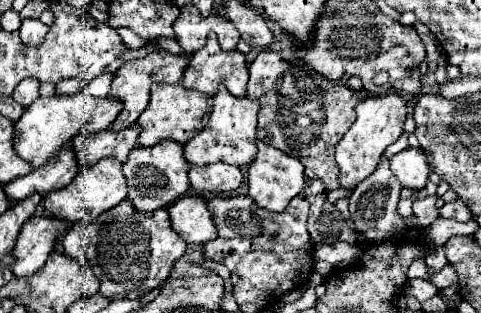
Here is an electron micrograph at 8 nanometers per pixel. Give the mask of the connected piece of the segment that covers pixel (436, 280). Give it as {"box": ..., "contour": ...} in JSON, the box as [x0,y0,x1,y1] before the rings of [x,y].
{"box":[431,265,457,289],"contour":[[[445,265],[441,271],[437,271],[437,273],[431,275],[431,283],[435,287],[441,287],[441,289],[457,285],[457,273],[455,273],[455,269],[451,265]]]}

